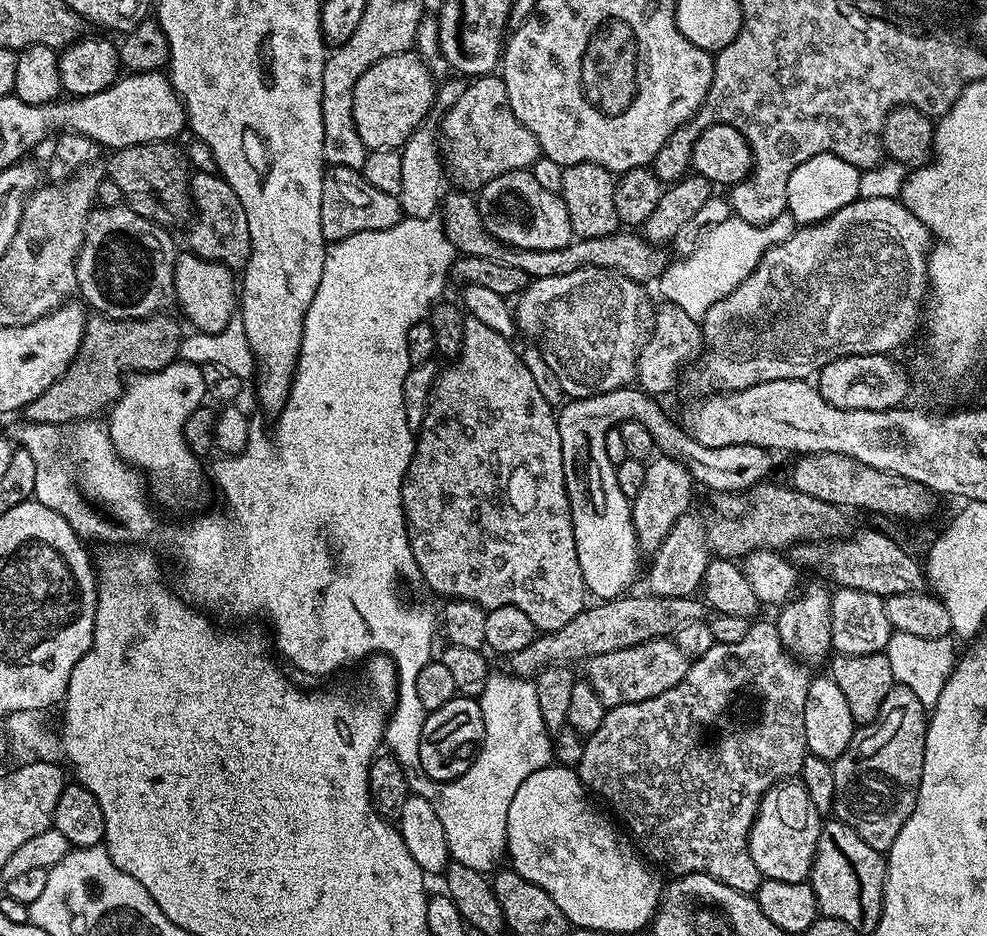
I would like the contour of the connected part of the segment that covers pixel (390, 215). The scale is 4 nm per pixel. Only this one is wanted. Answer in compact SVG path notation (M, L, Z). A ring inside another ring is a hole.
M329 165L323 176L321 223L325 241L336 243L352 233L388 231L404 216L399 197L366 182L356 168Z

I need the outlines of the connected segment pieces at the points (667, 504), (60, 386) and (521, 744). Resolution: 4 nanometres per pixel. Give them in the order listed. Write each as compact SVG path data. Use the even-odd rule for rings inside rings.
M659 456L647 461L646 482L642 482L642 490L638 490L638 494L631 501L637 542L644 554L656 553L678 518L693 507L694 479L689 465L672 456Z
M99 314L89 315L84 321L84 337L78 354L72 359L70 366L66 366L62 378L58 378L58 382L50 386L50 390L34 398L34 402L30 402L22 409L23 419L32 423L52 423L65 426L73 422L84 422L100 414L96 412L102 411L103 413L115 401L116 397L124 391L126 387L124 379L129 373L157 372L168 364L176 363L179 357L182 331L180 332L179 322L168 315L172 314L147 316L145 320L115 320Z
M504 670L493 671L478 699L485 734L480 753L474 758L470 770L466 770L466 774L456 780L443 782L431 780L425 772L412 770L408 772L408 786L415 795L426 798L434 806L438 819L442 822L442 830L446 830L449 857L455 863L470 866L470 870L492 874L501 867L500 859L503 861L508 851L506 814L510 814L510 801L514 799L518 786L522 786L522 782L526 782L534 770L542 770L553 763L554 740L542 722L542 710L538 708L538 690L531 679L513 676Z

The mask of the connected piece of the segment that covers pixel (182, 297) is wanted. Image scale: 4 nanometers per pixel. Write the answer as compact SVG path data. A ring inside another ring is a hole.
M191 251L179 253L175 260L174 282L177 305L181 306L192 328L204 333L219 333L235 317L238 284L233 269L201 258Z

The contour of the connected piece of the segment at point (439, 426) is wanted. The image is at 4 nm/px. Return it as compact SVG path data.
M468 316L464 324L465 338L461 344L460 355L448 364L449 368L445 372L443 369L436 377L434 395L429 403L428 413L424 416L424 423L419 429L416 453L412 455L402 488L404 517L408 520L408 538L412 542L412 553L420 570L419 577L438 595L444 596L443 598L469 600L480 604L485 610L491 610L496 605L512 605L530 618L537 633L556 632L586 607L586 589L578 562L578 550L575 549L571 508L564 481L558 412L554 405L546 402L546 398L538 390L534 374L530 374L530 370L523 364L521 353L512 349L513 341L509 337L503 336L498 330L492 330L473 316Z

